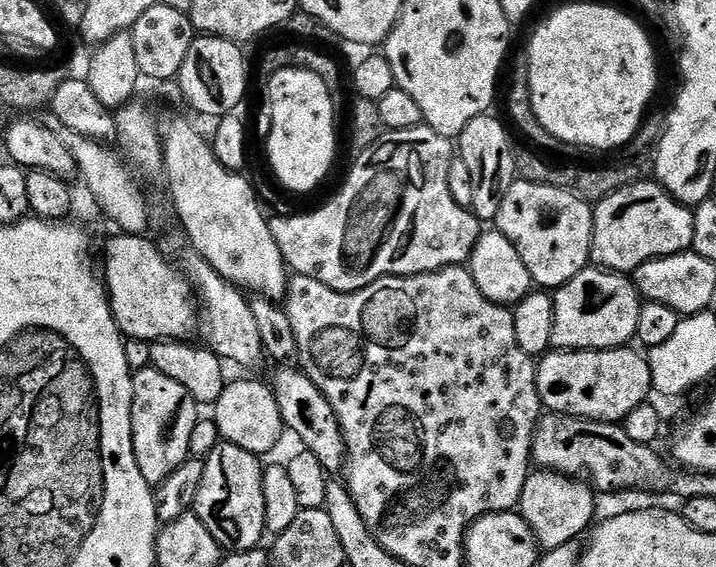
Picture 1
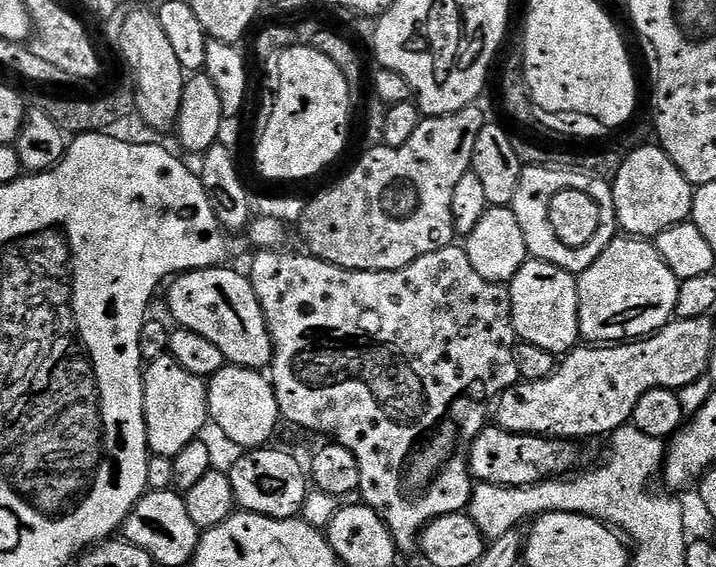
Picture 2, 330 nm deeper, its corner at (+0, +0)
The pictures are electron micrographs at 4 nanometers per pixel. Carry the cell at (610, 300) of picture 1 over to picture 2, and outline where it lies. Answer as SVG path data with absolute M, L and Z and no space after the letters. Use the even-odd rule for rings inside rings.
M621 235L612 240L602 255L581 272L584 273L578 276L578 318L580 335L589 345L607 346L639 340L664 328L675 317L681 280L674 270L670 270L670 266L666 266L651 239Z

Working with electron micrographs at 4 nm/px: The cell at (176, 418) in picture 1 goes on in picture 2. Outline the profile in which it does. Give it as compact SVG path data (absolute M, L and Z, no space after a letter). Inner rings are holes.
M167 355L151 361L143 369L144 373L144 417L146 418L146 438L148 450L153 456L178 455L190 442L194 442L203 432L204 427L209 427L208 415L208 386L201 377L190 374L190 370L182 370L173 356Z

